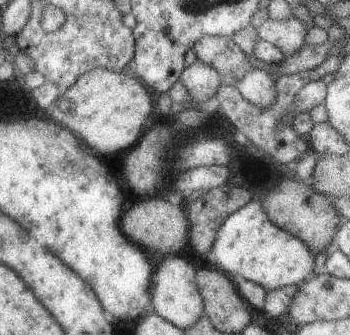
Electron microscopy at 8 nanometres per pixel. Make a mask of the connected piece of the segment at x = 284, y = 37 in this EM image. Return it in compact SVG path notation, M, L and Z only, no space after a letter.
M297 17L291 18L287 22L267 19L256 29L261 39L278 46L286 57L305 44L305 35L308 30Z

